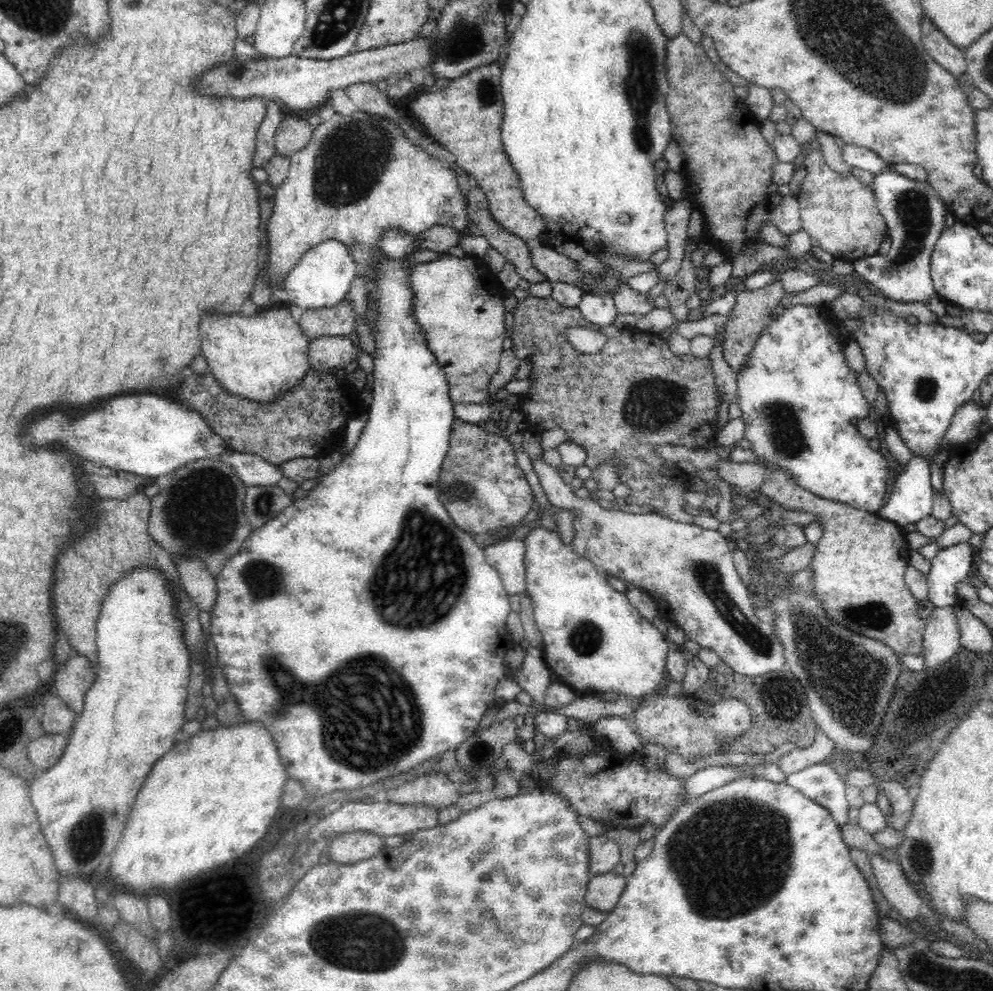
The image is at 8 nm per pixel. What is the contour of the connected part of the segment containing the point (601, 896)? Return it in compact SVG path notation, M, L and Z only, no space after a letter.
M616 871L591 877L586 884L584 904L600 912L610 912L624 892L625 878Z

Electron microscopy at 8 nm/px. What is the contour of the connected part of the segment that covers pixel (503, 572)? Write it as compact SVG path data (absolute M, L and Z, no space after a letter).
M508 540L489 546L484 551L484 559L501 578L509 595L525 592L524 541Z

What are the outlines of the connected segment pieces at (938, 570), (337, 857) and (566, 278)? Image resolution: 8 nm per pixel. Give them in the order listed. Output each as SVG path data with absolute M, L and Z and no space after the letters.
M970 543L940 549L931 560L926 582L928 600L933 606L954 606L958 603L957 584L971 572L974 550Z
M346 833L338 835L329 842L329 858L341 865L379 858L385 850L385 842L372 833Z
M533 243L528 248L532 265L544 275L549 283L564 282L579 287L582 273L576 271L576 263L566 256L548 249L543 244Z

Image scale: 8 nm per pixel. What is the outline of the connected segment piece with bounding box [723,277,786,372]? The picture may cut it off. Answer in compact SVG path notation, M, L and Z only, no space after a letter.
M779 277L774 278L772 284L768 284L762 289L751 294L750 292L740 292L736 297L734 310L728 318L725 328L725 343L723 348L724 359L734 372L738 372L742 366L746 365L749 355L755 346L756 338L771 321L769 313L779 306L781 299L785 296L786 289L782 285Z

